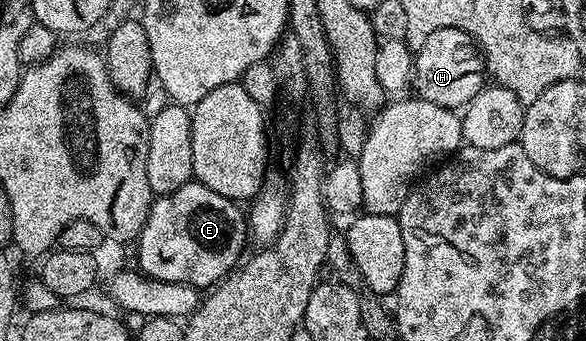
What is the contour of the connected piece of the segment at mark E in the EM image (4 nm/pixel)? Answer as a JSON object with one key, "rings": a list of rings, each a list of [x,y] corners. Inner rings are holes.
{"rings":[[[192,180],[176,188],[176,192],[151,201],[150,215],[136,239],[136,266],[147,278],[210,288],[239,265],[246,242],[248,218],[243,207],[231,198],[220,196],[220,192],[212,192],[212,188]]]}

